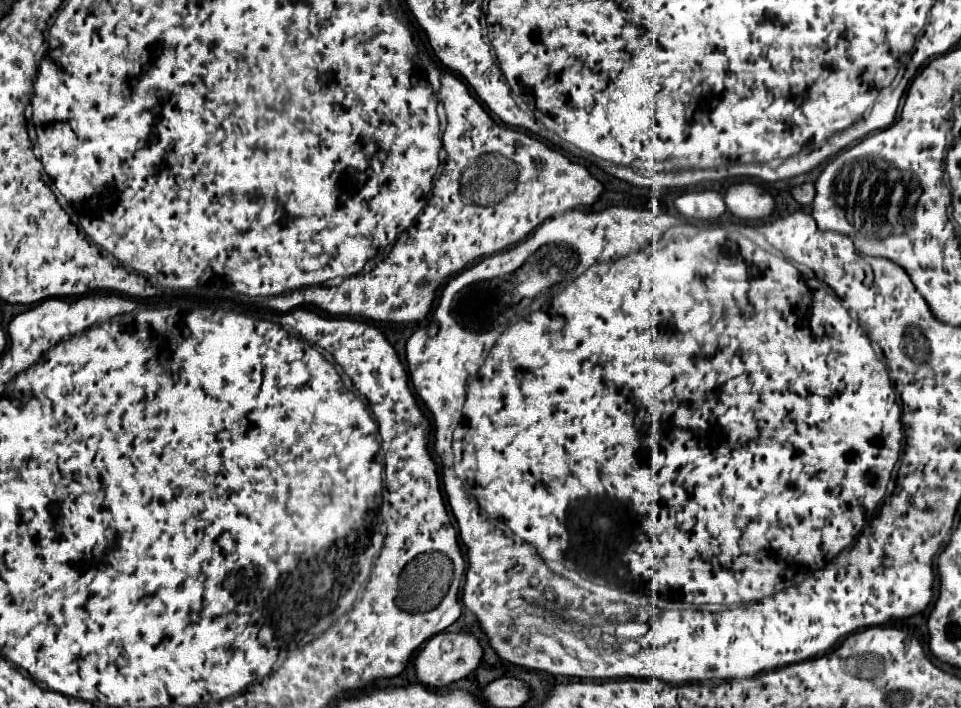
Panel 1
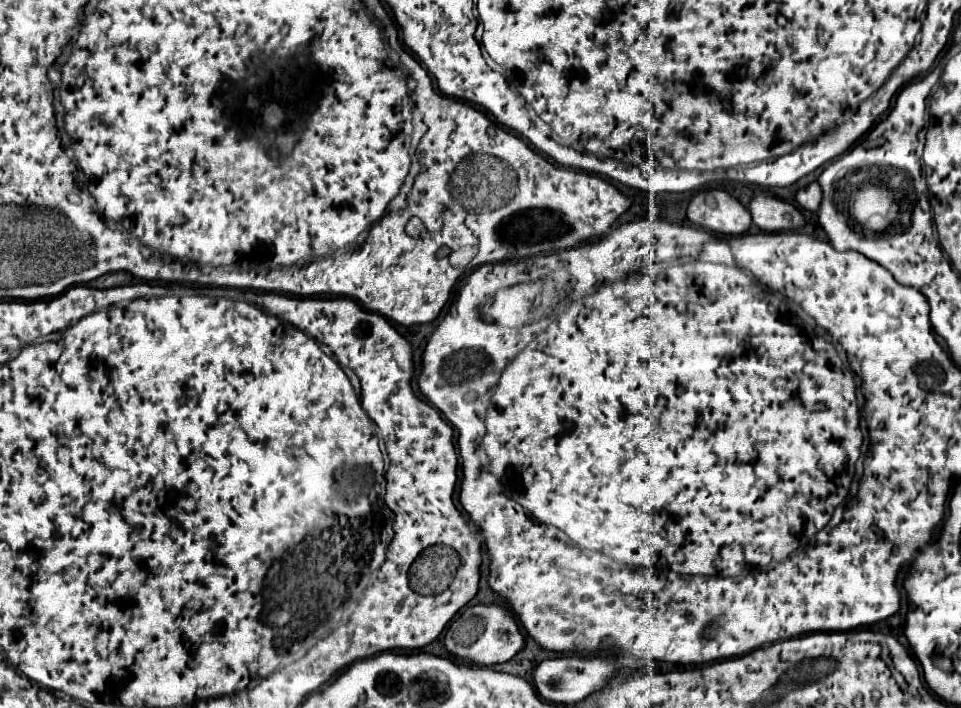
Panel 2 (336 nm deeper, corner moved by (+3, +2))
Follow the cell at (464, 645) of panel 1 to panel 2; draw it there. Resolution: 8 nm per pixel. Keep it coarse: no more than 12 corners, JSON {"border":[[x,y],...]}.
{"border":[[467,606],[445,634],[463,662],[507,662],[525,646],[507,606]]}

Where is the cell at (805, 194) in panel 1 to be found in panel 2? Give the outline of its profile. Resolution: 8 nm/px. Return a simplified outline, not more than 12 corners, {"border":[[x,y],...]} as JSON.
{"border":[[811,182],[797,192],[801,208],[815,212],[821,204],[821,186]]}

